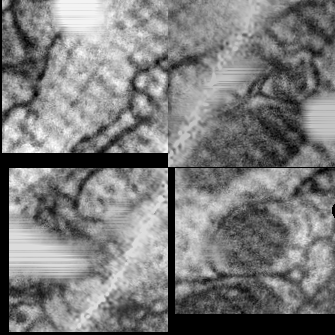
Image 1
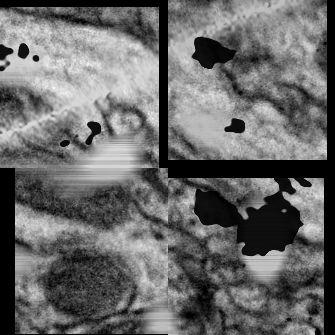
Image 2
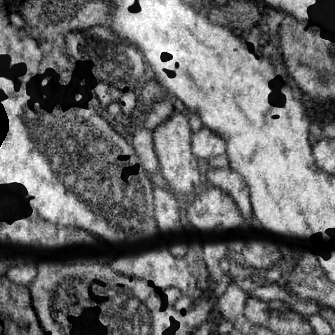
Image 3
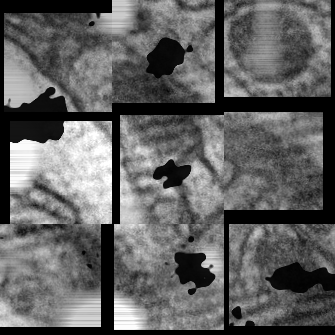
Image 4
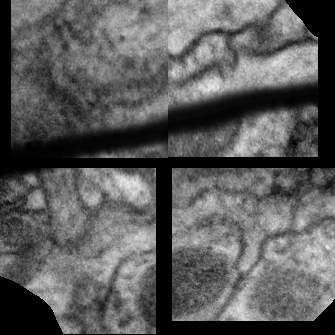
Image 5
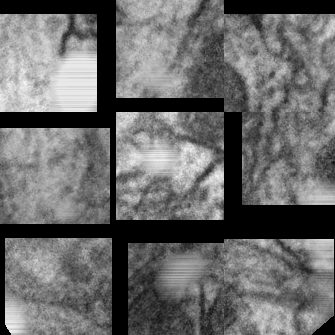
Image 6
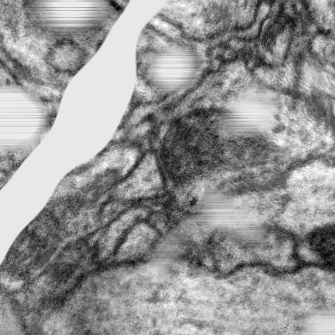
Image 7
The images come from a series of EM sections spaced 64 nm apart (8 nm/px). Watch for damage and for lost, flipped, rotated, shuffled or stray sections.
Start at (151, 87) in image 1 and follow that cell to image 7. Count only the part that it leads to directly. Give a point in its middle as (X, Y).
(137, 245)

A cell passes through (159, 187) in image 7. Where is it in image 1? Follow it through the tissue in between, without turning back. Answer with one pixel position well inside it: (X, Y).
(190, 84)

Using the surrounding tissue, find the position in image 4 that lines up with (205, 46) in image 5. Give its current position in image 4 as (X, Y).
(32, 197)

